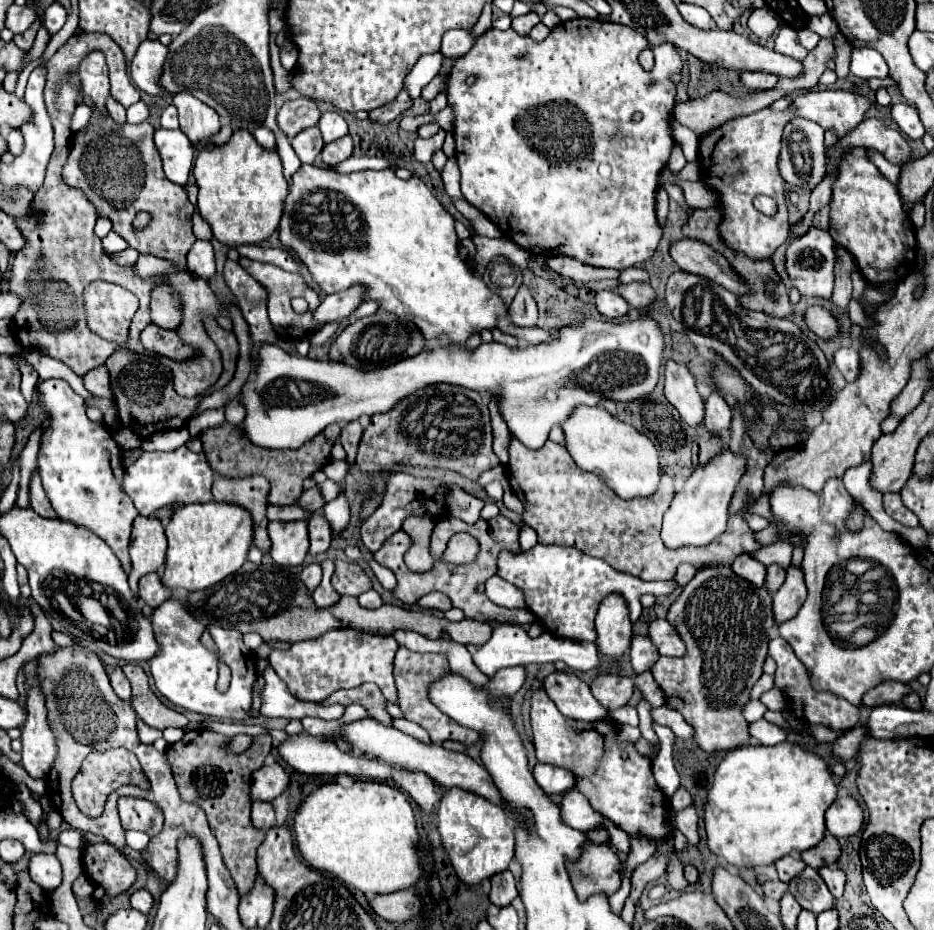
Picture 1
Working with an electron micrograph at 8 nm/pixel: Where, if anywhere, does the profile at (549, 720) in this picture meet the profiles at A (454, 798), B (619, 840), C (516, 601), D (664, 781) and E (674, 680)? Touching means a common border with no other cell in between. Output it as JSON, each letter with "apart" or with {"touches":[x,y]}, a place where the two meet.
{"A":"apart","B":{"touches":[616,825]},"C":"apart","D":{"touches":[656,781]},"E":"apart"}

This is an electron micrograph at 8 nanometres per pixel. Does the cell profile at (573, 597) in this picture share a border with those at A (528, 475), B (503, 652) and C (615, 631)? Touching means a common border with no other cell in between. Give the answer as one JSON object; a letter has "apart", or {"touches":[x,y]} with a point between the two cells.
{"A":{"touches":[605,561]},"B":{"touches":[567,638]},"C":{"touches":[601,603]}}

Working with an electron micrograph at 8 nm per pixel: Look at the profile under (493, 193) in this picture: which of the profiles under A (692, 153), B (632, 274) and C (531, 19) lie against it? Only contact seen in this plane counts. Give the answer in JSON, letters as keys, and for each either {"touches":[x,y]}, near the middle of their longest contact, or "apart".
{"A":{"touches":[672,132]},"B":{"touches":[629,267]},"C":{"touches":[518,33]}}

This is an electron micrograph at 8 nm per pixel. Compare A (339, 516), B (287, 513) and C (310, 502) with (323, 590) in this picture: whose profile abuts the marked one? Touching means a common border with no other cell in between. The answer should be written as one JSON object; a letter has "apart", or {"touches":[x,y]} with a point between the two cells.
{"A":"apart","B":"apart","C":"apart"}

